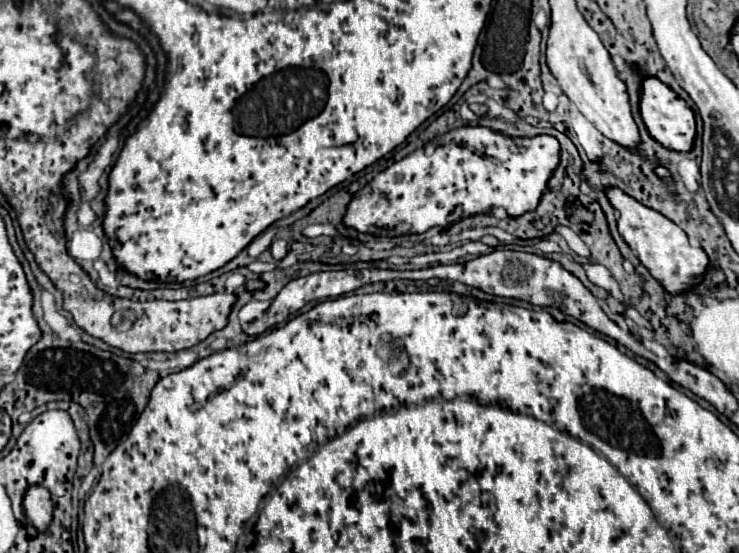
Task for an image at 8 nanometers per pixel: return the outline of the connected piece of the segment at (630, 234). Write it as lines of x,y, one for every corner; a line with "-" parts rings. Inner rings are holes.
606,189
606,197
610,205
620,213
618,231
622,239
630,245
630,249
636,253
640,263
652,273
652,277
664,285
666,291
676,295
696,283
692,281
694,275
702,279
708,267
708,257
702,251
702,247
692,247
688,243
686,233
676,223
672,223
662,213
638,203
634,197
626,195
622,189

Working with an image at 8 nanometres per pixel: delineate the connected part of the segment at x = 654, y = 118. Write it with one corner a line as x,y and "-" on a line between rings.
656,77
642,79
642,119
646,123
648,133
664,147
674,151
690,151
696,135
696,121
692,109
686,105
682,97
678,97
666,83
658,81

